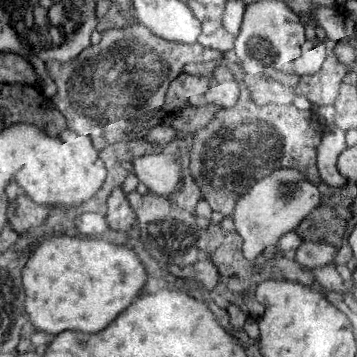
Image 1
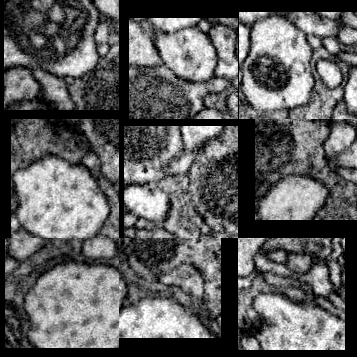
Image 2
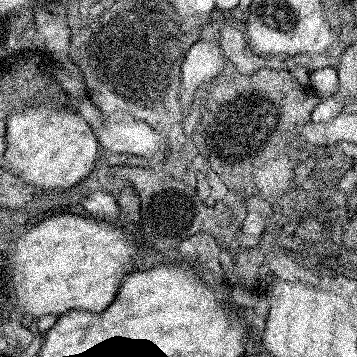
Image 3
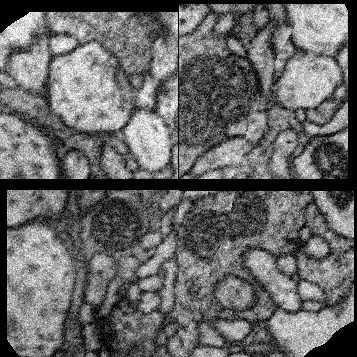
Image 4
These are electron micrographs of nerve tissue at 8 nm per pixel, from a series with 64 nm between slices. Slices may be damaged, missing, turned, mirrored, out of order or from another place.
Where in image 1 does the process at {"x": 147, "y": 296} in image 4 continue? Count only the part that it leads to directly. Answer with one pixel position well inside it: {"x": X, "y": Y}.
{"x": 276, "y": 205}

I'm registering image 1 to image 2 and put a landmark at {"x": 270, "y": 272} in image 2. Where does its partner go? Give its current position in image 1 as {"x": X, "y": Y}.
{"x": 279, "y": 264}

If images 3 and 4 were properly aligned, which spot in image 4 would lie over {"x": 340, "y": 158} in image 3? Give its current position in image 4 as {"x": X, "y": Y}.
{"x": 262, "y": 306}

